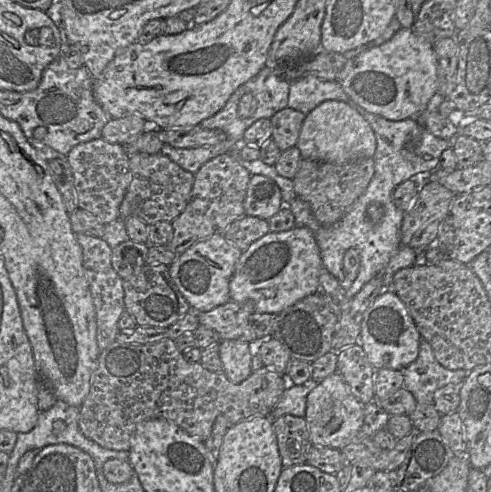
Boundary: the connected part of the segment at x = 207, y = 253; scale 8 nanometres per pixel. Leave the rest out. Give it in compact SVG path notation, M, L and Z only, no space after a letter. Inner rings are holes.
M214 234L200 241L185 252L169 266L170 275L196 313L203 313L223 305L230 300L229 284L242 251L230 243L224 234Z

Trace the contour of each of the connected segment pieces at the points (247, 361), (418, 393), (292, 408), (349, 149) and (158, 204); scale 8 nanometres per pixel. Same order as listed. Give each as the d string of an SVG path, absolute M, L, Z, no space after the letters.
M221 340L219 346L223 373L233 383L241 383L251 373L251 361L255 355L254 344L237 340Z
M425 339L420 340L419 353L415 361L401 370L403 386L411 392L417 403L433 404L436 390L449 383L460 385L469 371L450 370L443 367L435 358L433 349Z
M309 379L303 385L292 385L286 388L278 403L266 418L273 423L277 418L285 414L304 417L307 396L316 387L317 383Z
M327 100L306 115L296 146L302 159L345 164L373 158L376 137L370 124L356 109L342 101Z
M161 152L153 155L146 153L129 155L129 163L132 179L126 194L132 215L147 225L175 220L184 211L190 199L194 174L184 170Z

